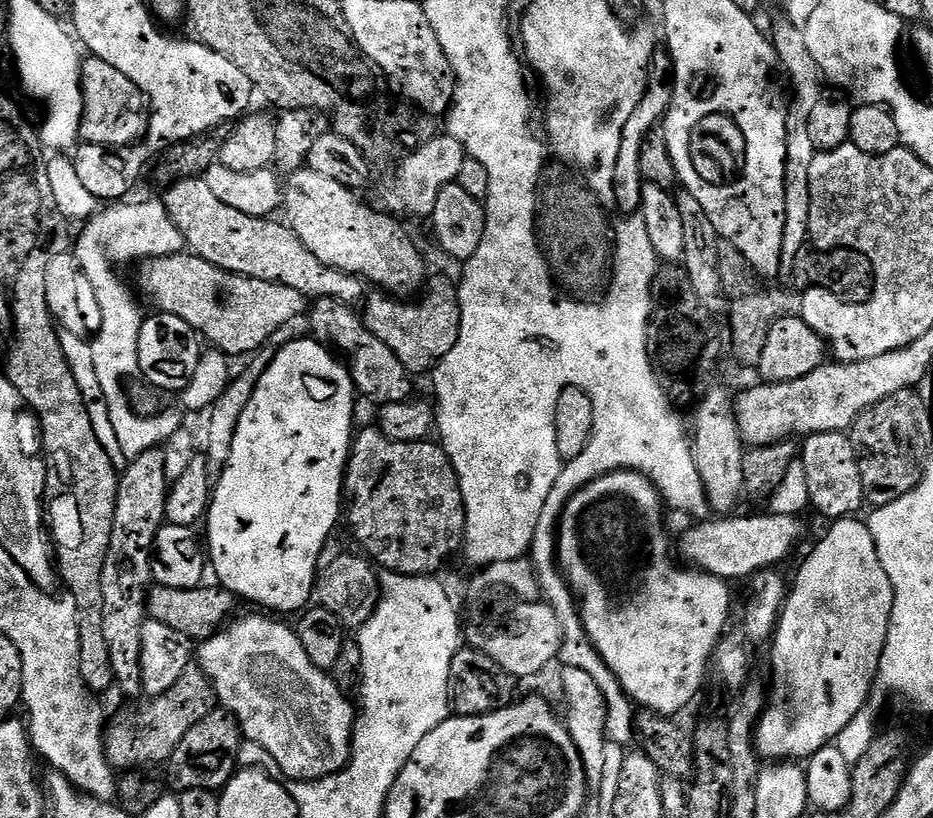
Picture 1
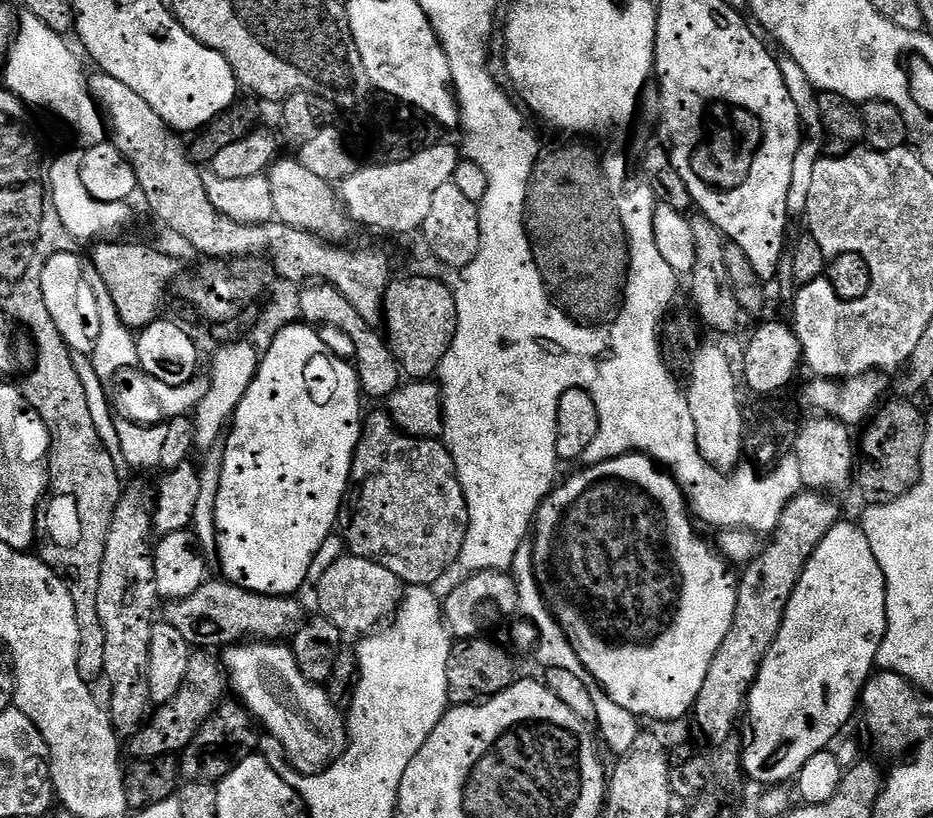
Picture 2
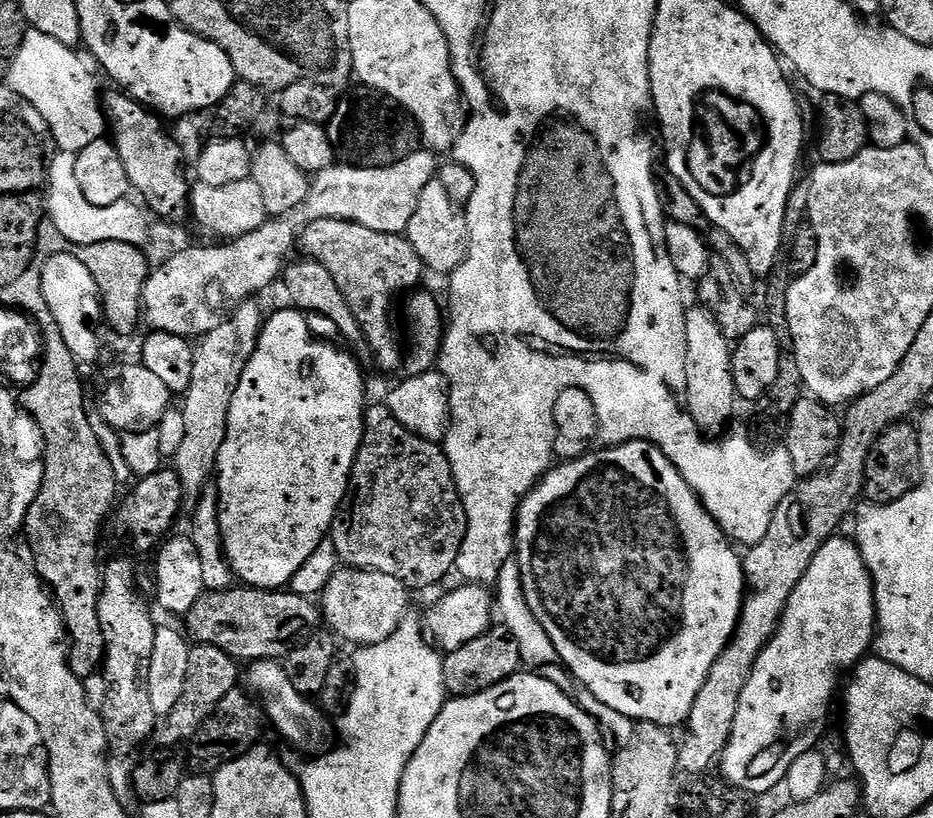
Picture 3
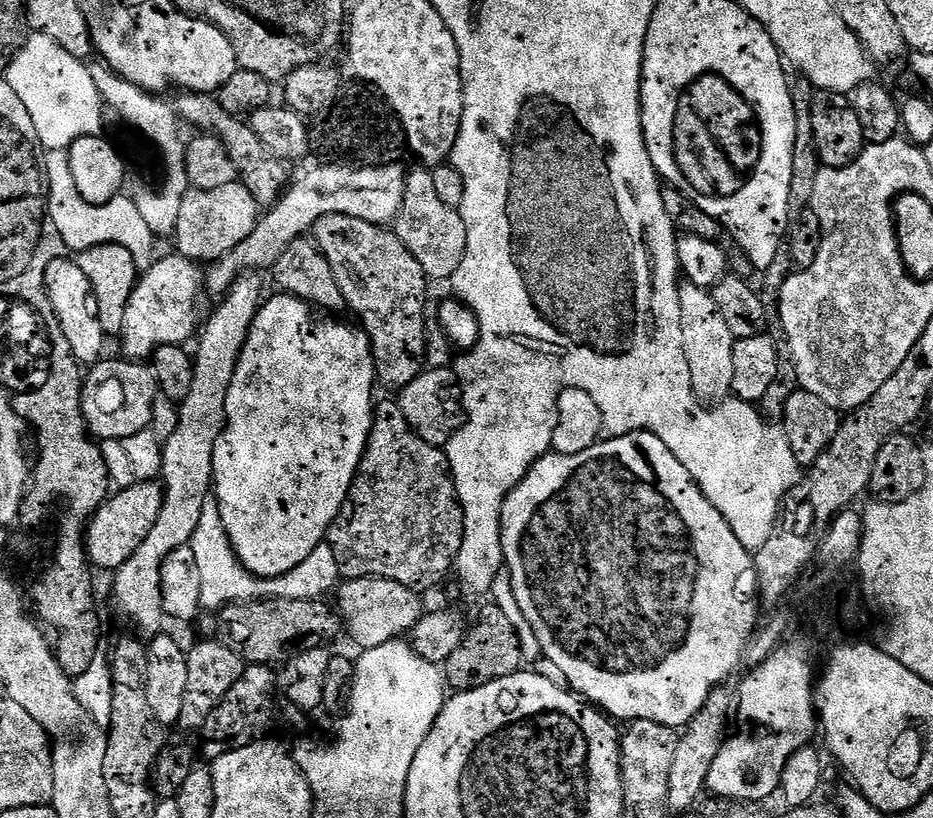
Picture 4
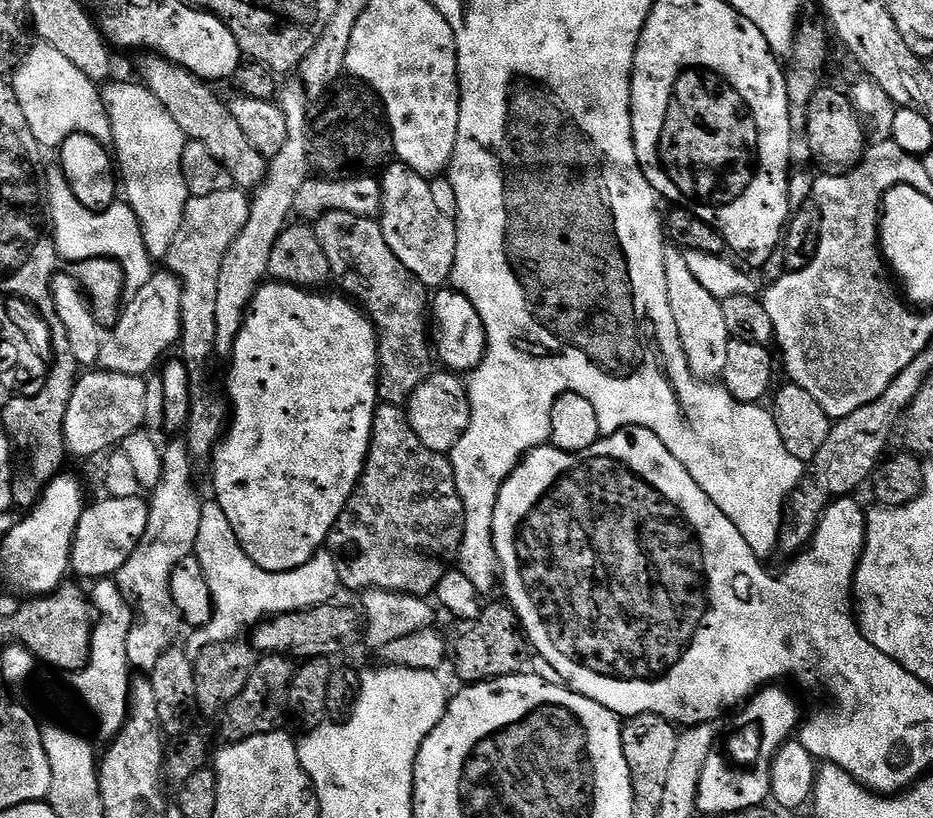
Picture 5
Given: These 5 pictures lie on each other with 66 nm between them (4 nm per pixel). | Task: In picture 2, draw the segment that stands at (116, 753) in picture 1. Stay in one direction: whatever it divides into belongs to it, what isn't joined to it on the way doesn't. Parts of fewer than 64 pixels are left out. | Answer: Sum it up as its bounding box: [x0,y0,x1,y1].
[126,651,230,760]

